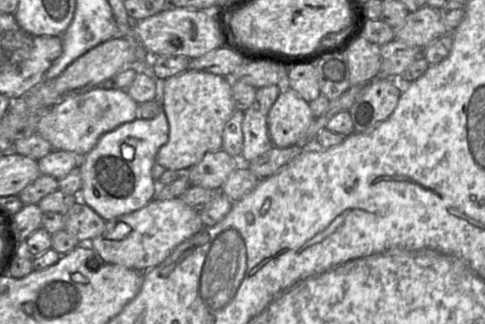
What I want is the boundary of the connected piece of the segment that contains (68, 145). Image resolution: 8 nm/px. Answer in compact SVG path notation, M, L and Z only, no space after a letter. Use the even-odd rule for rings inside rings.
M96 86L85 93L71 96L54 105L39 119L36 133L46 139L54 150L64 150L84 156L105 133L138 118L138 106L123 89L105 89Z

